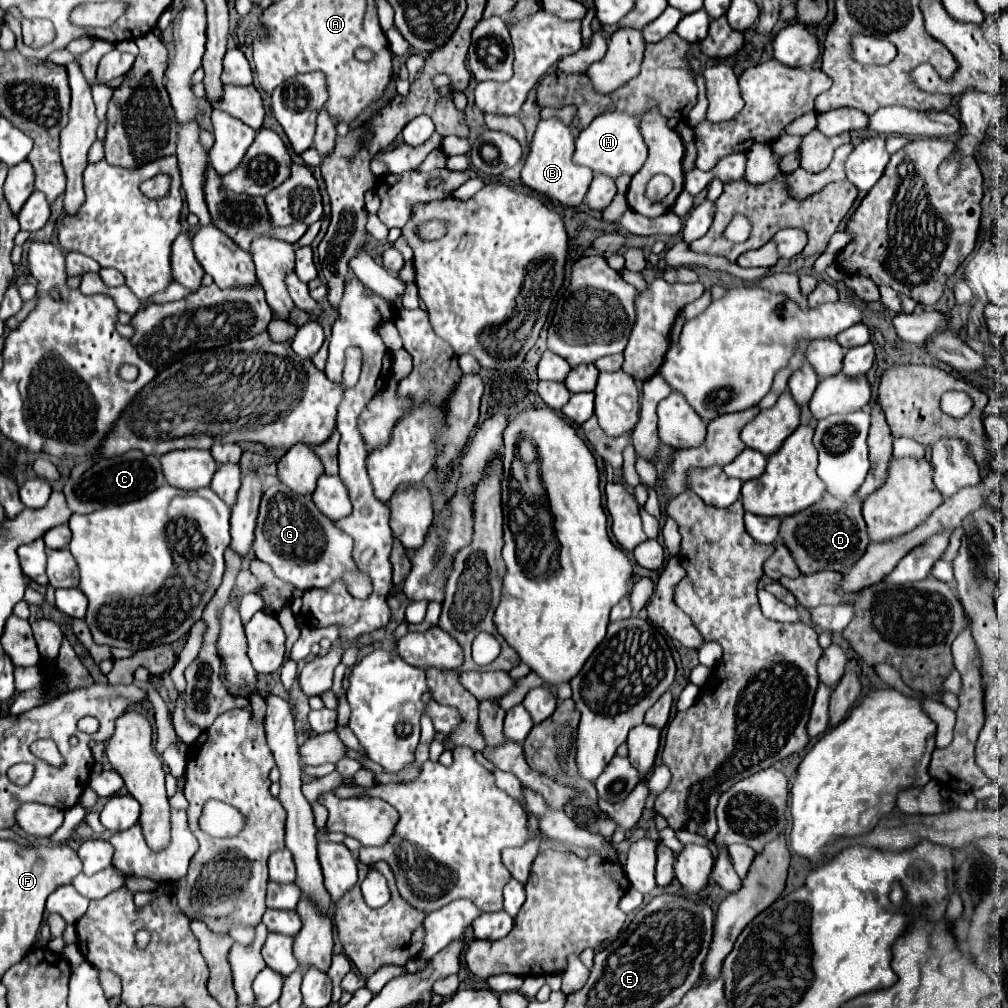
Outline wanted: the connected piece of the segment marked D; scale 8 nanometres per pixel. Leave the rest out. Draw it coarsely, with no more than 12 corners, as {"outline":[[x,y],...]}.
{"outline":[[830,494],[784,518],[802,574],[846,572],[870,542],[860,502]]}

